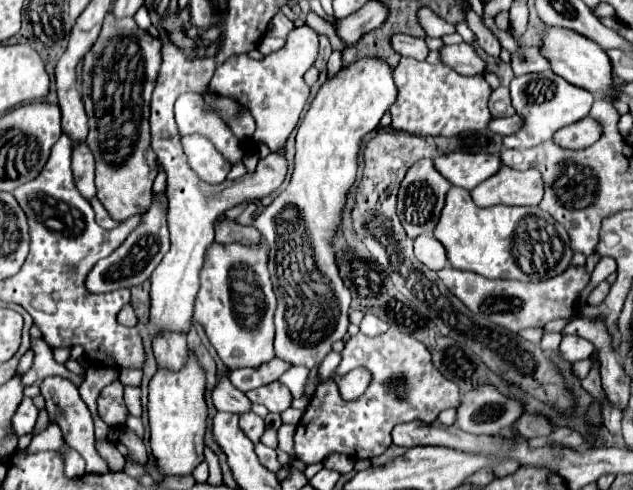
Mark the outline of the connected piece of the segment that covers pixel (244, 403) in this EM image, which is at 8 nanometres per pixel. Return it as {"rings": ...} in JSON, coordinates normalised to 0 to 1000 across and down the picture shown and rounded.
{"rings":[[[352,767],[343,788],[336,792],[333,800],[333,816],[336,816],[336,829],[343,837],[352,837],[352,841],[368,841],[368,845],[381,845],[381,841],[393,841],[397,837],[397,816],[381,800],[374,796],[359,767]]]}

